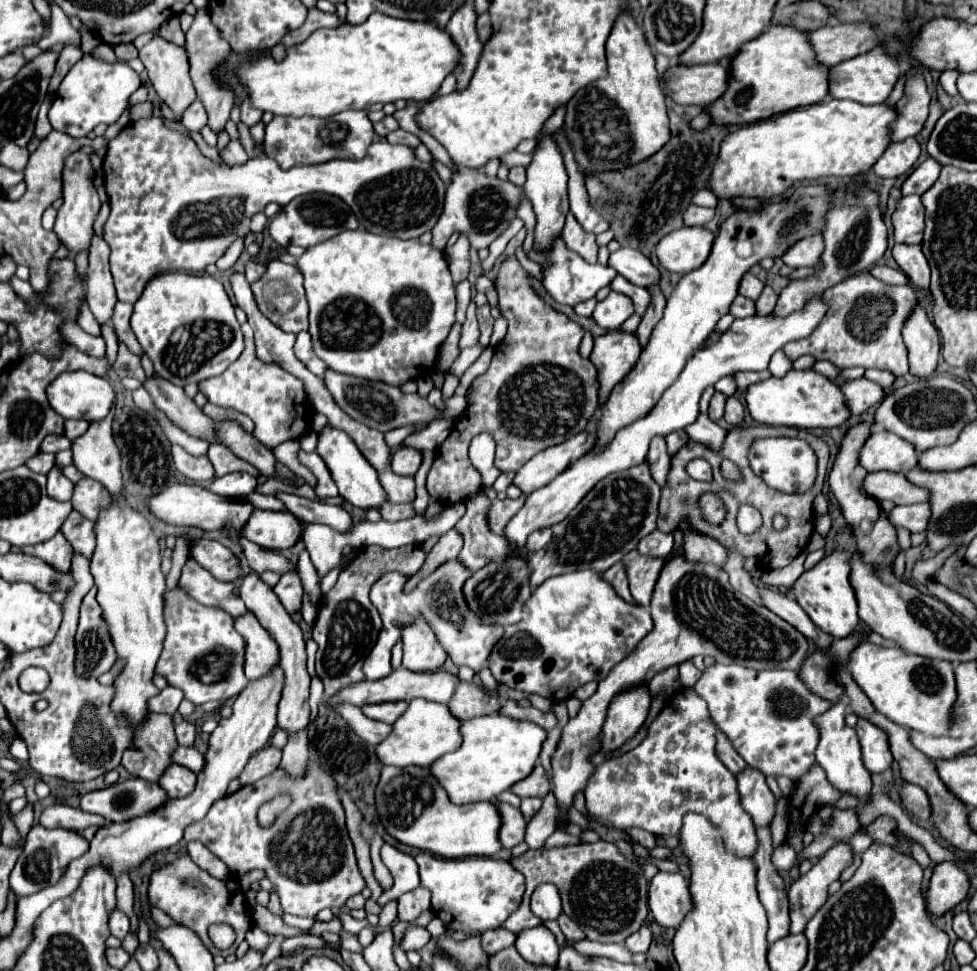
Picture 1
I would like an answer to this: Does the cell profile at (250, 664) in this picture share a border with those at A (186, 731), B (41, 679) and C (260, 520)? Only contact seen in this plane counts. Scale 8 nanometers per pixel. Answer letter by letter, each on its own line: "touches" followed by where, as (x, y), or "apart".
A: apart
B: apart
C: apart

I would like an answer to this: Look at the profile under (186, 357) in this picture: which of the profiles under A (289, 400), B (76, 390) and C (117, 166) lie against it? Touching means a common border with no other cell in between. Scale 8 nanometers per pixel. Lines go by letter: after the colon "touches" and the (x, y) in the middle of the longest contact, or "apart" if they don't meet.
A: touches (230, 363)
B: apart
C: touches (194, 272)

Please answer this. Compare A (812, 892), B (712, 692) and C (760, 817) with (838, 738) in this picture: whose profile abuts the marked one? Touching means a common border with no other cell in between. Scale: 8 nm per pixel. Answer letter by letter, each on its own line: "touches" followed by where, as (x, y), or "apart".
A: apart
B: touches (818, 731)
C: apart

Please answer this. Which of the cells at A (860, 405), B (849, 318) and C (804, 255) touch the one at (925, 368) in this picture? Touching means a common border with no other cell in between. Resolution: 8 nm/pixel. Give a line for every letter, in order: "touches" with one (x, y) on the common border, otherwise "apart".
A: apart
B: touches (902, 338)
C: apart

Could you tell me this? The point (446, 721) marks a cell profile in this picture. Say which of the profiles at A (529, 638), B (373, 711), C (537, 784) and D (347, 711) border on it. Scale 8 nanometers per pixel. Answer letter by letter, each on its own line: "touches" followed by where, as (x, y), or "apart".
A: apart
B: touches (402, 713)
C: apart
D: touches (385, 738)

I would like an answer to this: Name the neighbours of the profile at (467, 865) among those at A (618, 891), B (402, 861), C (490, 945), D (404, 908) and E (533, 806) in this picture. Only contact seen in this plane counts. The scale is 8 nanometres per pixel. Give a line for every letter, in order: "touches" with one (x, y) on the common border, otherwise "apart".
A: touches (523, 892)
B: touches (418, 869)
C: touches (490, 929)
D: touches (430, 894)
E: apart

